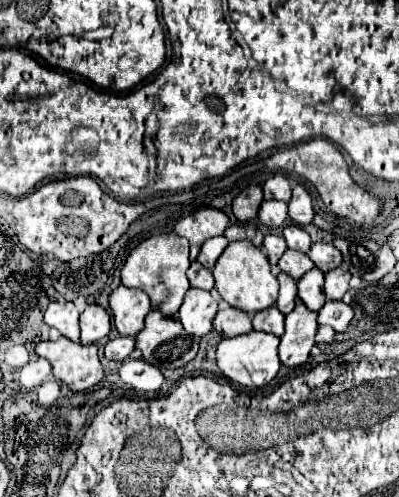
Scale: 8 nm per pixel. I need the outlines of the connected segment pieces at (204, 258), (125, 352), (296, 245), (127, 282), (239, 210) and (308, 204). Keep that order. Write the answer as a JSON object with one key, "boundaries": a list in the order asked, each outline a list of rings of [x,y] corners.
{"boundaries":[[[[216,236],[216,238],[212,238],[212,240],[206,240],[206,242],[202,244],[202,250],[200,250],[200,254],[198,254],[196,260],[198,260],[204,268],[212,270],[214,264],[216,264],[216,260],[220,258],[220,254],[224,252],[226,246],[228,246],[228,240],[226,240],[224,236]]],[[[118,336],[114,340],[108,340],[108,344],[104,346],[104,356],[108,360],[126,360],[130,356],[130,352],[134,350],[134,338],[132,336]]],[[[294,224],[286,226],[286,228],[284,228],[284,232],[282,232],[282,236],[284,236],[284,240],[286,240],[288,248],[292,248],[292,250],[308,252],[308,250],[310,250],[310,246],[312,246],[310,234],[308,234],[304,228],[300,228],[300,226],[294,226]]],[[[158,234],[140,242],[130,252],[122,268],[122,284],[128,288],[144,290],[150,296],[152,310],[160,310],[164,316],[174,318],[178,314],[178,308],[182,306],[186,290],[190,288],[186,278],[188,266],[188,240],[178,234]]],[[[252,184],[246,190],[242,190],[234,202],[232,202],[232,212],[240,222],[252,222],[258,216],[258,208],[262,204],[262,186]]],[[[302,184],[294,186],[294,194],[292,194],[292,200],[290,200],[288,214],[290,214],[290,220],[294,224],[300,224],[300,226],[312,224],[312,218],[314,218],[312,200],[310,200],[310,194],[306,192],[306,188]]]]}

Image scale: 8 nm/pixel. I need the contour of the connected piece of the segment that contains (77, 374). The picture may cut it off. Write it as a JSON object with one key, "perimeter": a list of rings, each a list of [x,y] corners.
{"perimeter":[[[62,336],[56,342],[40,342],[36,354],[44,356],[52,364],[54,378],[74,392],[92,388],[104,376],[96,344],[82,346]]]}

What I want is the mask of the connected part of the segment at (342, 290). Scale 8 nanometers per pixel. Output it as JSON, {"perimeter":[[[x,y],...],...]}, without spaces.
{"perimeter":[[[336,268],[336,270],[330,270],[326,274],[326,284],[324,284],[324,290],[326,290],[326,296],[330,300],[342,300],[342,296],[346,294],[348,290],[348,282],[350,282],[350,272],[342,270],[342,268]]]}

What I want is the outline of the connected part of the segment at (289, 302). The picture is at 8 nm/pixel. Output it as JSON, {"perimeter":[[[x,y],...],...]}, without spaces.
{"perimeter":[[[284,272],[278,274],[278,282],[280,282],[280,296],[278,296],[276,306],[278,306],[278,310],[280,310],[282,314],[288,314],[288,312],[292,312],[292,308],[294,308],[296,282],[294,282],[288,274],[284,274]]]}

